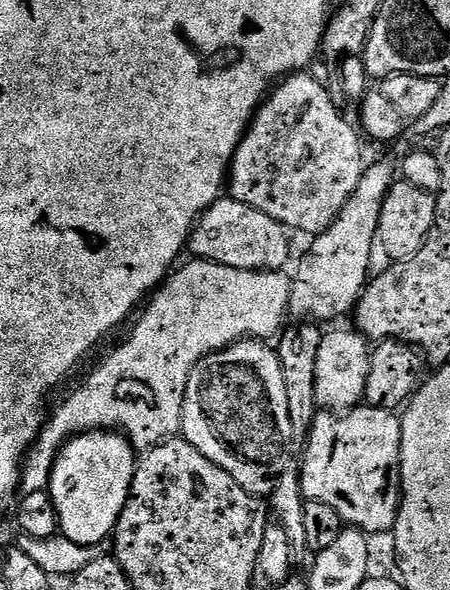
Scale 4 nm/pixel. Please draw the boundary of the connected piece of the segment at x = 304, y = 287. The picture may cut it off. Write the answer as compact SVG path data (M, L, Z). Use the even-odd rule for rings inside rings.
M386 162L365 167L356 192L344 204L334 223L311 241L314 243L310 246L310 255L307 256L302 271L293 279L293 294L289 309L293 317L322 323L329 318L338 318L349 310L351 313L357 307L358 300L362 297L362 292L366 289L372 274L370 257L373 256L374 250L376 254L382 205L395 181L395 167L393 170Z

